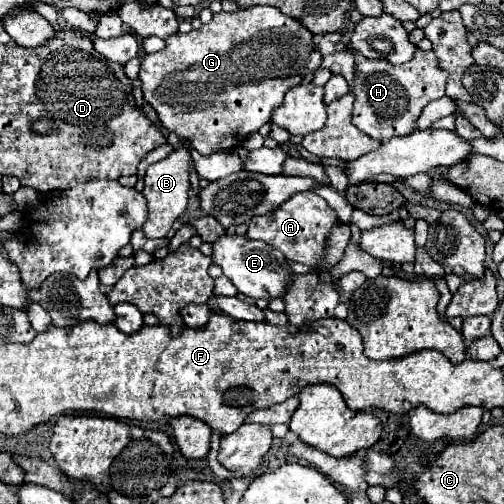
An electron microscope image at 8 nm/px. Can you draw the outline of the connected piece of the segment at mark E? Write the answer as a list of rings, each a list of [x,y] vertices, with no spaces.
[[[224,235],[212,243],[212,263],[222,267],[224,275],[236,285],[236,289],[252,299],[274,299],[282,297],[286,281],[292,273],[288,259],[266,245],[264,241],[252,241],[246,235]]]

